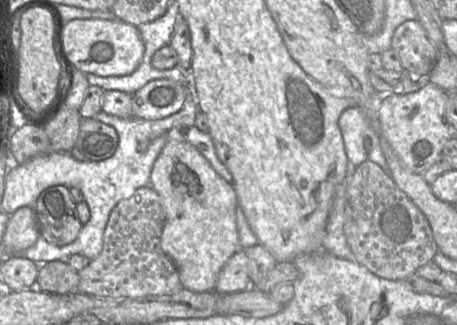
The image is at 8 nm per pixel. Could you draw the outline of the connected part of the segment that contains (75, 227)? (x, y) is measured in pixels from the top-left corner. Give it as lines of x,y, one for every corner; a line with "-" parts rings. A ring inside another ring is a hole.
55,185
45,189
34,208
41,237
56,246
74,242
83,227
76,205
70,188

